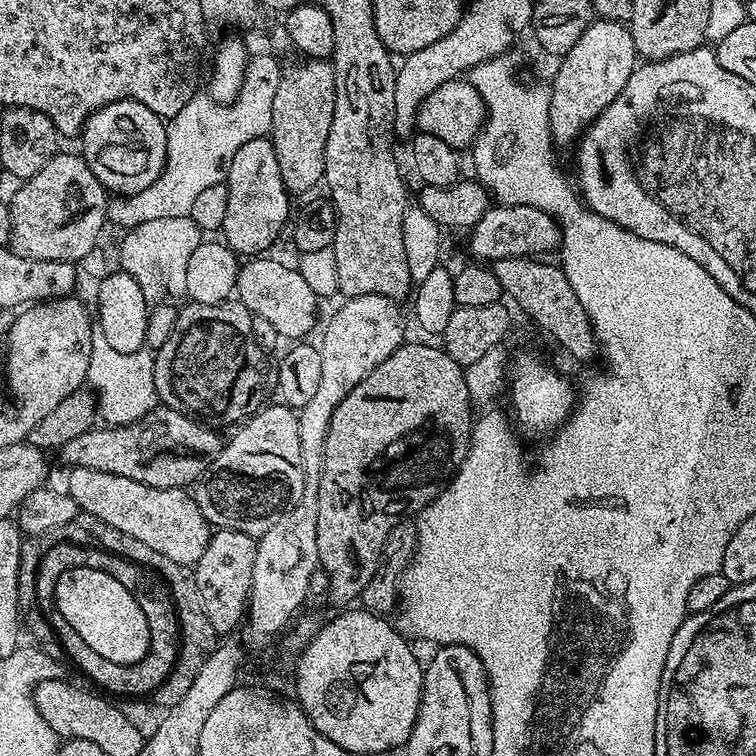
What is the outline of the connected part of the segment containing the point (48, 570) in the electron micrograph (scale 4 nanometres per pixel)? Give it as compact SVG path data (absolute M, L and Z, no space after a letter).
M56 544L46 547L45 556L37 568L37 602L42 609L51 609L54 601L50 595L50 586L54 586L58 582L58 578L62 578L62 574L66 574L66 570L74 570L78 566L90 566L90 570L106 570L106 574L110 574L110 578L118 578L118 582L122 582L122 586L126 586L126 590L130 590L130 594L134 594L134 598L138 602L138 606L142 606L142 610L146 614L146 622L150 626L150 646L147 654L138 662L115 664L102 658L102 654L94 654L94 650L90 650L90 646L86 646L86 642L82 642L82 638L78 638L78 634L72 629L70 622L66 622L66 618L62 618L62 614L58 611L49 611L47 620L56 632L56 637L63 648L63 655L67 659L68 656L72 659L73 666L89 680L89 682L87 681L89 685L95 686L113 697L144 696L147 692L148 695L155 693L156 688L162 686L174 670L180 653L180 620L176 617L176 604L172 601L172 591L165 584L160 573L153 572L144 564L127 560L113 552L106 552L102 548L84 544Z

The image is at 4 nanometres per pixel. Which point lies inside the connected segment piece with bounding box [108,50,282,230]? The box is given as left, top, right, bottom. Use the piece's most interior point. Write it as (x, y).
(203, 137)

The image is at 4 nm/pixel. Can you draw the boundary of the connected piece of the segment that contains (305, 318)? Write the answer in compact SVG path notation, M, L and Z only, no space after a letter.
M259 256L249 259L239 267L235 286L237 301L246 306L253 316L266 319L273 323L283 339L303 339L316 322L316 304L318 297L313 288L300 273L297 267L292 267L270 259L270 256Z

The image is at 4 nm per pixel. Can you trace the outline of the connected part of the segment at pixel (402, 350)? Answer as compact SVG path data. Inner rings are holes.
M405 342L400 345L386 362L382 362L342 402L338 402L338 410L334 410L334 418L330 418L330 426L326 430L326 454L322 462L322 478L318 488L318 558L320 568L329 576L329 593L331 598L337 600L340 606L344 606L347 600L355 601L362 594L362 590L374 578L374 574L382 567L384 550L388 546L388 535L395 524L409 514L419 514L440 491L448 486L449 480L455 476L456 471L462 466L466 458L469 446L472 445L472 425L474 423L474 405L470 398L470 390L466 390L466 378L464 377L465 365L454 362L450 354L444 352L443 347L432 344L411 344Z

